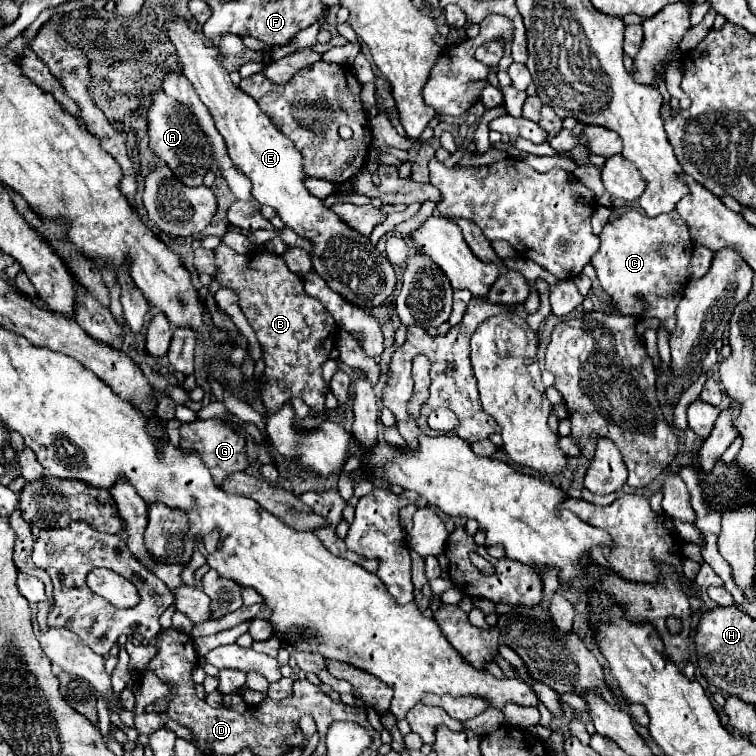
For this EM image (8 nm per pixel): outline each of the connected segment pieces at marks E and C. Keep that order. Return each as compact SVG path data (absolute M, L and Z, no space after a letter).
M179 16L173 18L171 26L167 28L167 38L175 46L179 70L191 80L201 102L213 116L233 166L251 180L253 198L275 208L287 228L313 244L313 270L333 292L341 294L347 302L363 308L365 312L387 304L397 284L393 264L377 250L375 244L371 244L369 236L363 236L347 226L341 216L337 216L305 188L307 174L303 170L301 152L283 132L273 126L271 118L263 114L257 102L231 82L229 72L221 66L221 52L217 46L193 32L189 22Z
M625 212L601 232L601 248L591 258L601 288L615 302L615 310L627 316L647 316L661 322L659 328L675 330L675 308L689 282L689 260L693 244L685 220L677 212L649 218L641 212Z

